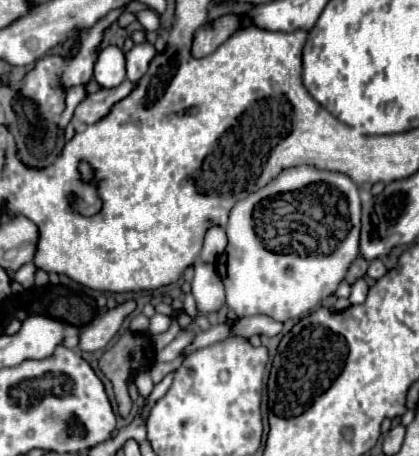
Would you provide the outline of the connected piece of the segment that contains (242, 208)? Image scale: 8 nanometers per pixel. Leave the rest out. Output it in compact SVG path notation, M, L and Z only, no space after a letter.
M297 166L283 170L261 190L239 200L229 212L227 232L227 304L239 316L265 314L275 320L289 320L315 308L323 298L331 296L345 278L351 262L359 256L359 190L351 178L341 172L315 170Z

